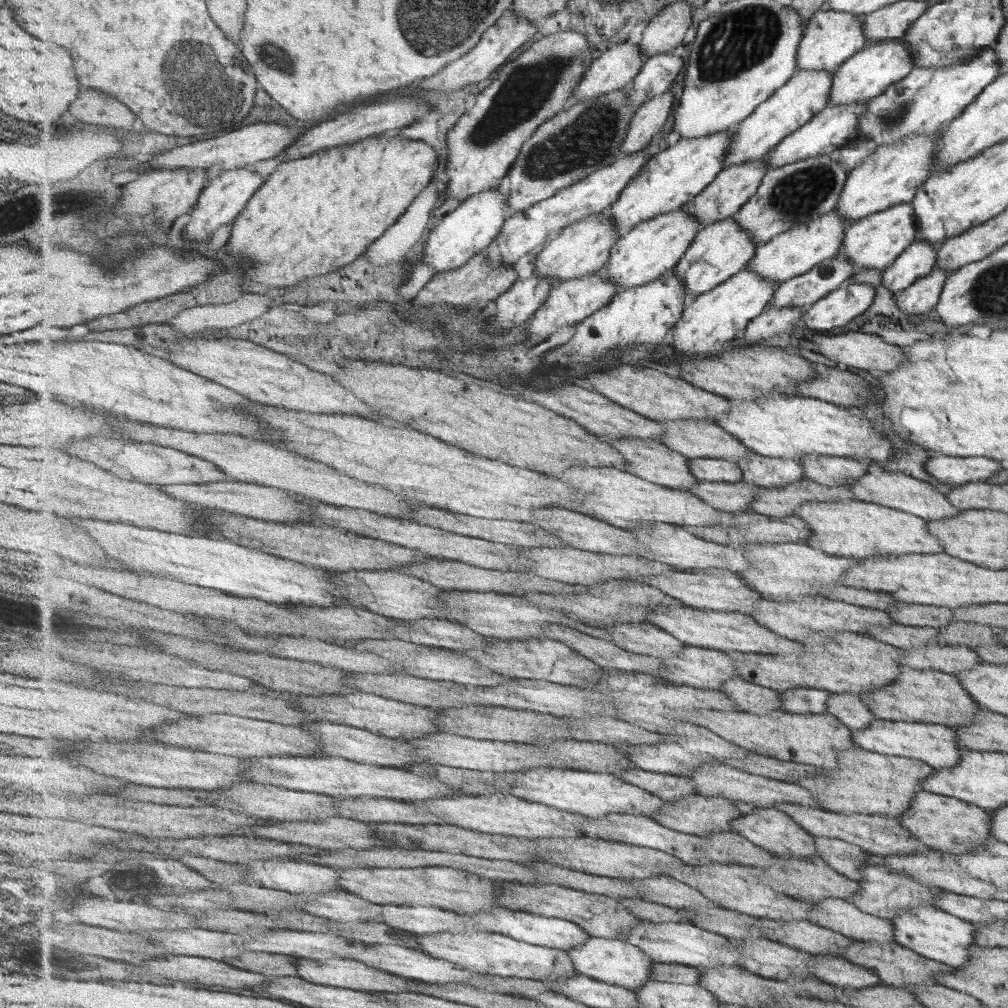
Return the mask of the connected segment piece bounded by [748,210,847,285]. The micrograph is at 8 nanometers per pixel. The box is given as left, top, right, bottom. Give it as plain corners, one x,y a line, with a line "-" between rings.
836,210
820,216
813,222
801,224
776,236
771,242
759,244
756,256
748,267
757,274
770,278
780,285
796,276
801,276
824,260
831,259
840,253
844,244
847,222

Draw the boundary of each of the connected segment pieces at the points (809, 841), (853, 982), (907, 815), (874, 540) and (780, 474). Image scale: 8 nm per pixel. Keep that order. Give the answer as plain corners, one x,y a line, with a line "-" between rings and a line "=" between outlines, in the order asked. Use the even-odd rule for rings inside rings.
756,808
752,813
743,814
741,818
732,822
733,832
745,836
766,848
774,855
784,856
819,856
819,851
816,847
816,838
809,831
806,831
792,816
789,816
785,811
780,811
777,808
=
832,955
813,956
809,965
811,975
837,988
870,988
883,984
882,978
870,968
859,966
842,957
=
917,791
910,807
896,819
915,838
935,851
963,854
976,850
993,836
990,834
991,815
985,809
973,803
963,802
958,798
=
850,497
841,501
806,501
795,516
811,528
812,536
805,543
831,556
863,559
889,554
937,554
944,549
940,540
928,532
928,522
924,519
872,502
853,501
=
752,453
737,461
743,469
743,481
760,488
787,487
805,479
805,468
799,461
785,458
770,458

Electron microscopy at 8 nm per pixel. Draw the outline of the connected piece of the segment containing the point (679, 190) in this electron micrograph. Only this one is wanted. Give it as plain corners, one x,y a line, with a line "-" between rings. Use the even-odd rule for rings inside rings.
736,128
722,130
703,138
674,138
667,150
659,151
654,157
649,158
640,173
632,178
632,181
623,189
620,197
610,206
612,211
610,218
616,222
618,232
621,235
625,234
625,232
637,228
637,225
642,222
657,218
660,214
684,208
697,195
703,193
716,180
717,175
726,168
726,154
730,151
729,147
732,146
734,129

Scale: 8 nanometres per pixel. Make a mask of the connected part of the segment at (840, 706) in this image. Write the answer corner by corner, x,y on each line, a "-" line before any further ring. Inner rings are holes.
832,693
828,702
828,712
853,730
865,730
879,719
866,702
853,693

